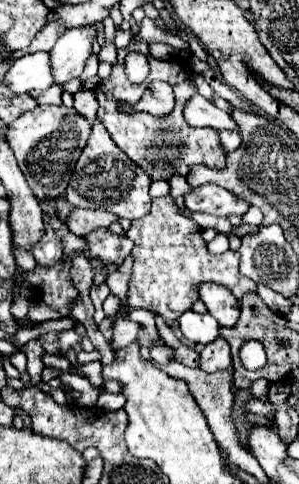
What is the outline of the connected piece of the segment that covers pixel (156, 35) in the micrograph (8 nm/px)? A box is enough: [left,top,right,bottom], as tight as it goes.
[138,17,191,53]

